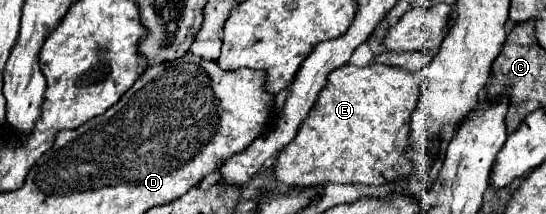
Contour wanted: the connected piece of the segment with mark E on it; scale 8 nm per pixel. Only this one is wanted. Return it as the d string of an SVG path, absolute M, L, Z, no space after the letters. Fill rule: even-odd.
M370 64L364 68L340 66L328 74L326 86L320 90L310 116L298 128L298 136L282 148L276 156L272 170L274 178L286 186L310 186L310 184L376 184L382 186L400 176L412 172L412 164L404 158L410 144L410 114L414 112L420 96L420 80L416 74L404 68L392 68L384 64Z

